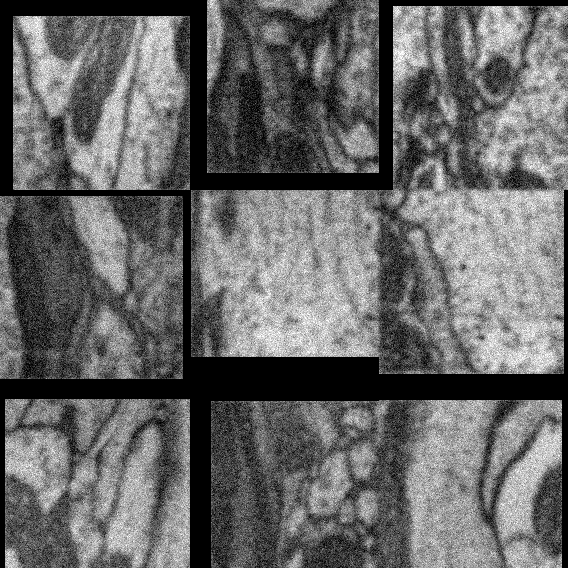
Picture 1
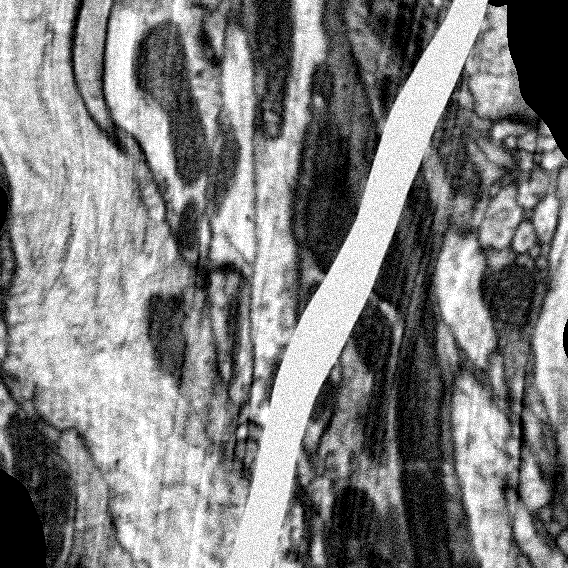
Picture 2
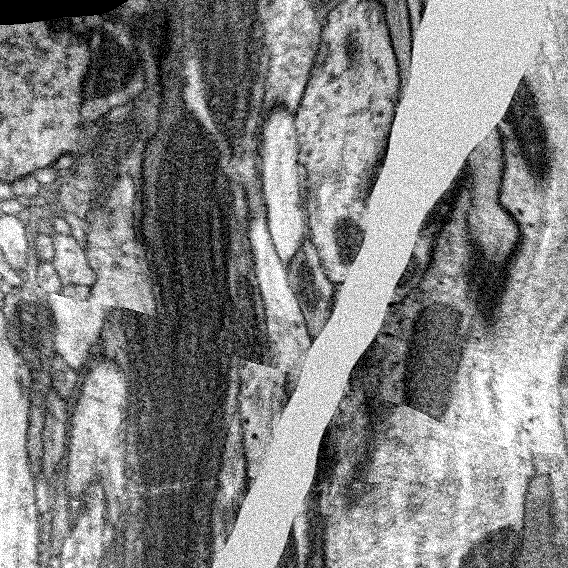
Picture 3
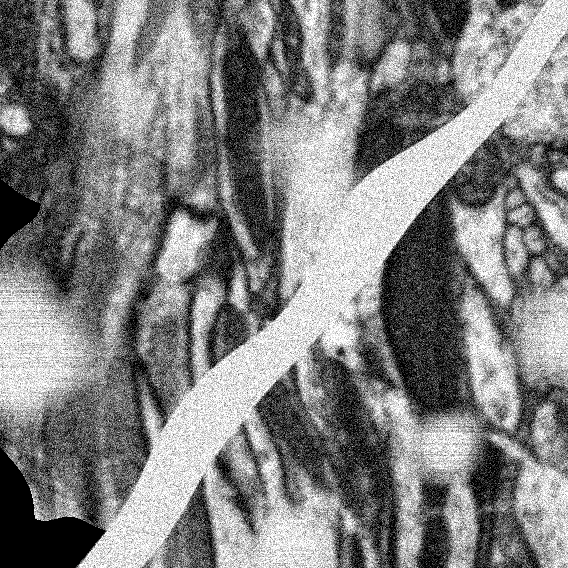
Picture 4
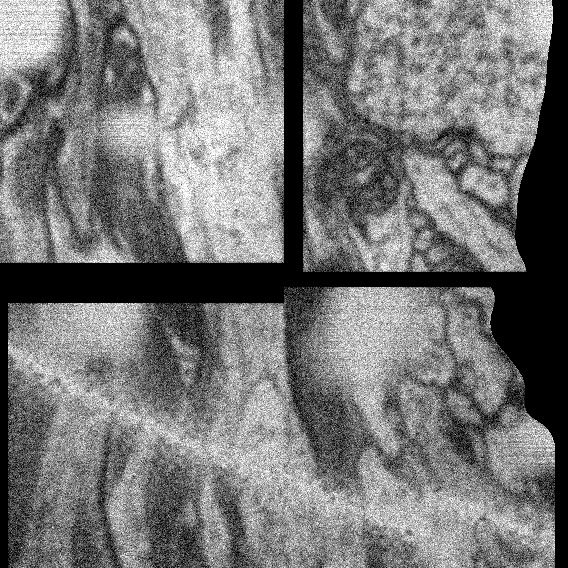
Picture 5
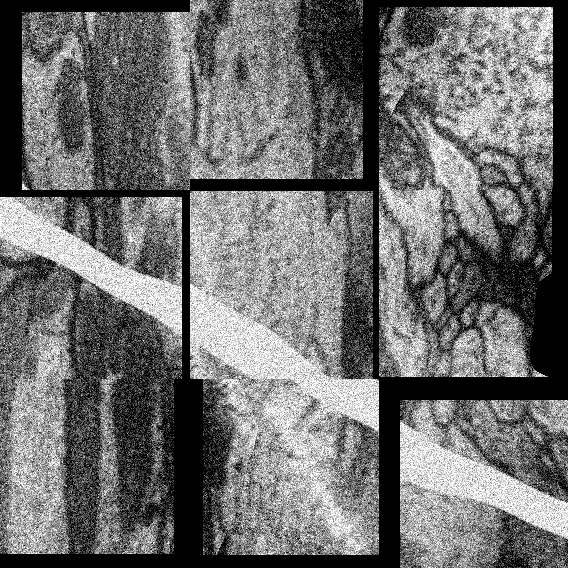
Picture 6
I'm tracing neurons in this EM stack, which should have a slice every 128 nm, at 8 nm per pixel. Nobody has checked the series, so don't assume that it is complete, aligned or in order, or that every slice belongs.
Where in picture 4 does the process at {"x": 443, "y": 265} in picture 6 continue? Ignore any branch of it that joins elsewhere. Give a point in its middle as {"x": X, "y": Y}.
{"x": 523, "y": 215}

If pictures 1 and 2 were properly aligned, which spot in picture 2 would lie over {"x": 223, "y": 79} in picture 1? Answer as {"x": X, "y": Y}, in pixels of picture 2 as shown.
{"x": 324, "y": 20}

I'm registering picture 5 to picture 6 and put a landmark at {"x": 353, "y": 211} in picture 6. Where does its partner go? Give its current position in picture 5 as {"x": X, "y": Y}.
{"x": 316, "y": 258}

